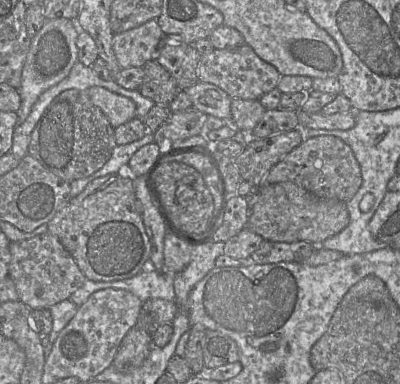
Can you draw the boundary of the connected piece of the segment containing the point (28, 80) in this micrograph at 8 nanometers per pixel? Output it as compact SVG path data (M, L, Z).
M58 18L46 20L39 32L31 39L29 52L23 67L21 85L18 89L21 106L16 112L18 123L30 114L33 105L47 89L66 78L73 65L78 61L76 40L79 28L74 20Z

